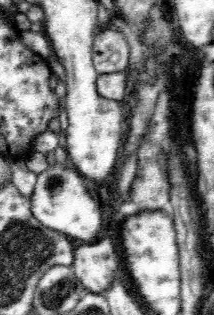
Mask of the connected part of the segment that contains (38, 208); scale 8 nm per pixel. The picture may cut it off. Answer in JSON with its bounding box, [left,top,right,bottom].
[29,164,101,244]

